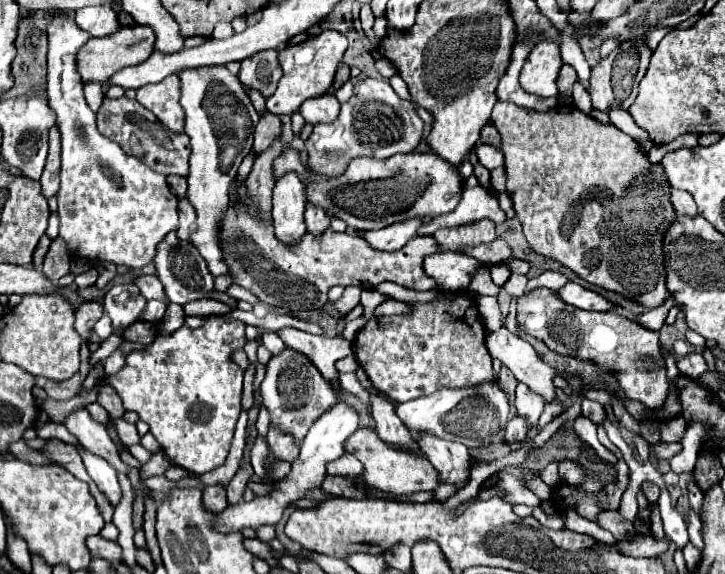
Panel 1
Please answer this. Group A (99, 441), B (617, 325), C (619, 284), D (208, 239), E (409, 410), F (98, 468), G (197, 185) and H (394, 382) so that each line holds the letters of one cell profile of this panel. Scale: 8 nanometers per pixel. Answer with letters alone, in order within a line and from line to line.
A
B
C
D G
E
F
H

